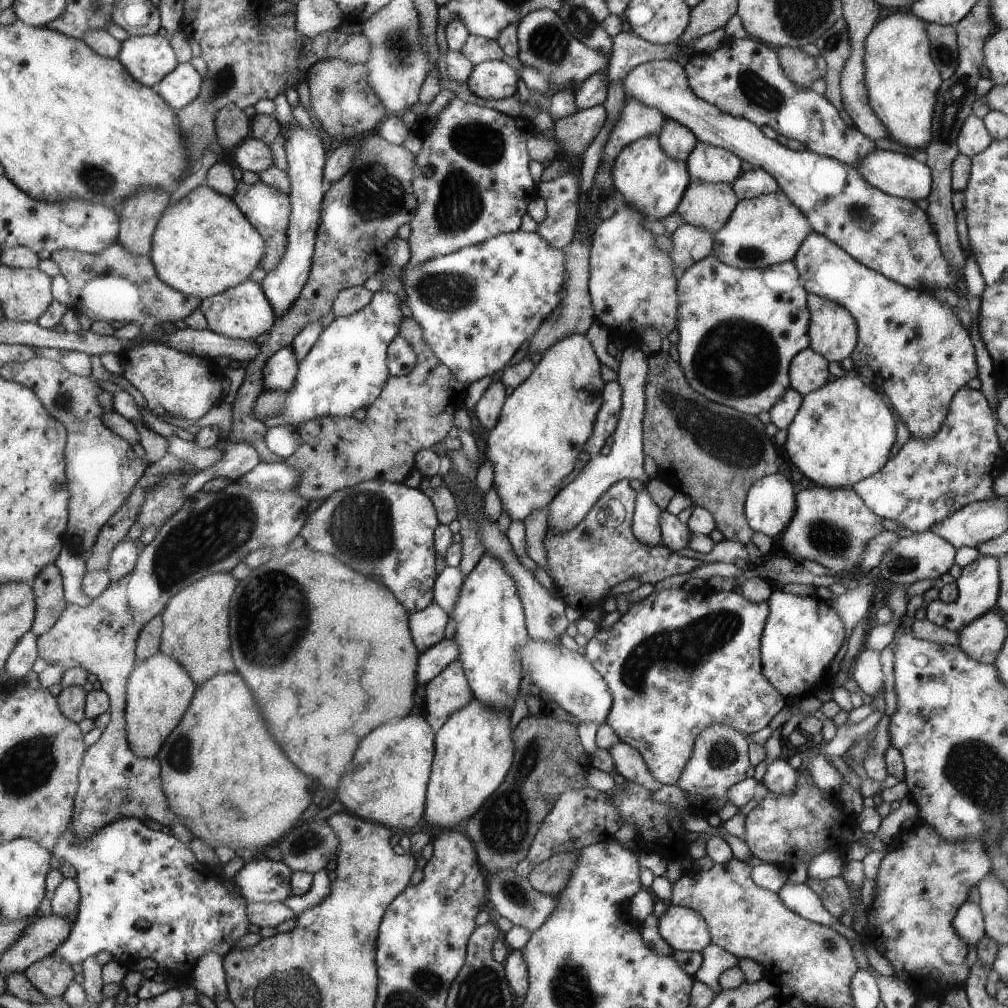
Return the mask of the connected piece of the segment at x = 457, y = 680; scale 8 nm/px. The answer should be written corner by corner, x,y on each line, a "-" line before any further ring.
451,661
437,676
426,682
422,715
435,731
473,699
462,661

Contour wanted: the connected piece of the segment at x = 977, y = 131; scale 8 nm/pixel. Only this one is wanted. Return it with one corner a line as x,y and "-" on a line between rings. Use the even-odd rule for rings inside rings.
971,113
963,121
957,138
955,138
955,144
959,153
966,154
971,158
985,150
991,140
993,139
990,137
985,121

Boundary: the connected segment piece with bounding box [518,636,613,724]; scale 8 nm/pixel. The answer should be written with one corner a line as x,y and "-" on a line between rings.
528,636
526,644
519,650
518,659
522,665
522,674
527,674
531,685
537,685
541,693
547,693
551,701
579,722
593,721
601,724
610,714
613,697
609,685
592,664
585,662
575,651
546,641
534,641

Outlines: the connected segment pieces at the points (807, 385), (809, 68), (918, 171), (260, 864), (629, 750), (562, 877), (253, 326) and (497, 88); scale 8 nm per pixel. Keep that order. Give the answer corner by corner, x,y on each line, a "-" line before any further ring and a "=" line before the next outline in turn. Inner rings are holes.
805,347
790,360
790,387
805,396
827,382
828,362
810,347
=
779,47
777,51
782,71
790,77
793,84
806,89
813,84
814,80
821,77
821,73
815,65
814,57
807,55
802,49
797,47
=
875,149
870,154
862,156
861,163
855,163
854,168
870,185
894,197
919,200
919,198
926,198
931,190
932,178
929,167
899,152
=
261,857
243,864
234,875
233,883
247,902
283,903
285,898
291,896
291,874
293,872
282,860
=
618,742
608,753
611,755
615,772
629,783
642,785
651,792
661,788
661,783
652,775
638,750
628,744
=
578,850
553,854
547,860
533,866
527,880
537,892
556,895
566,886
577,859
=
247,278
215,296
203,299
198,309
206,318
207,329
230,339
252,342
259,334
268,332
274,326
274,309
262,291
261,284
=
487,60
473,65
465,84
476,97
505,98
516,93
517,74
504,61

